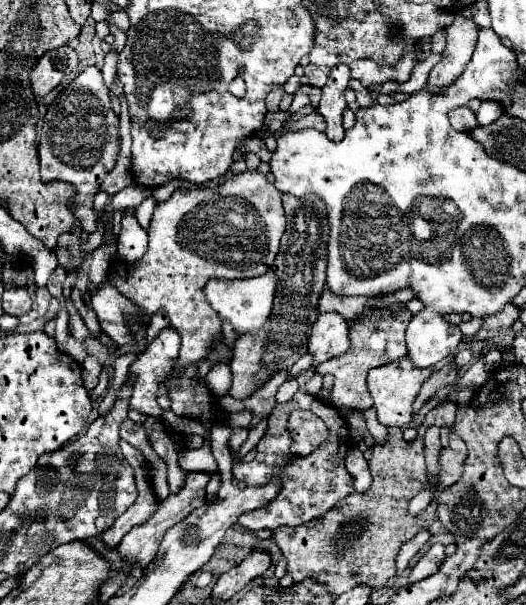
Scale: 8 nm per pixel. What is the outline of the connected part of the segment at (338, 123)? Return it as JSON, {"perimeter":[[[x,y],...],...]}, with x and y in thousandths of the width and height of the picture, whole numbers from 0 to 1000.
{"perimeter":[[[620,139],[612,145],[612,165],[605,175],[605,185],[616,192],[624,212],[620,225],[635,235],[646,235],[654,228],[654,212],[650,212],[650,185],[658,182],[658,165],[650,149],[639,149],[631,139]]]}

